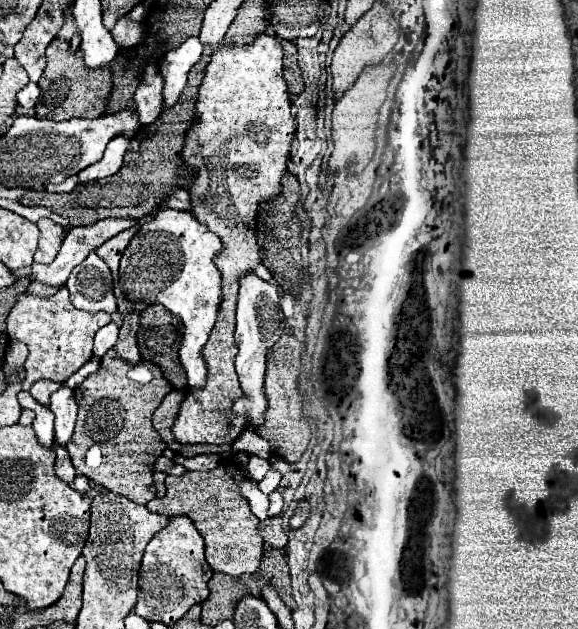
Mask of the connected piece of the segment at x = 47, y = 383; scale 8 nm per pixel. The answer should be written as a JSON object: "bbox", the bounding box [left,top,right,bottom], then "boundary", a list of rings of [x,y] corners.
{"bbox":[30,380,60,406],"boundary":[[[38,380],[32,388],[30,388],[30,394],[44,406],[50,404],[50,394],[56,392],[60,388],[58,382],[52,382],[52,380]]]}

